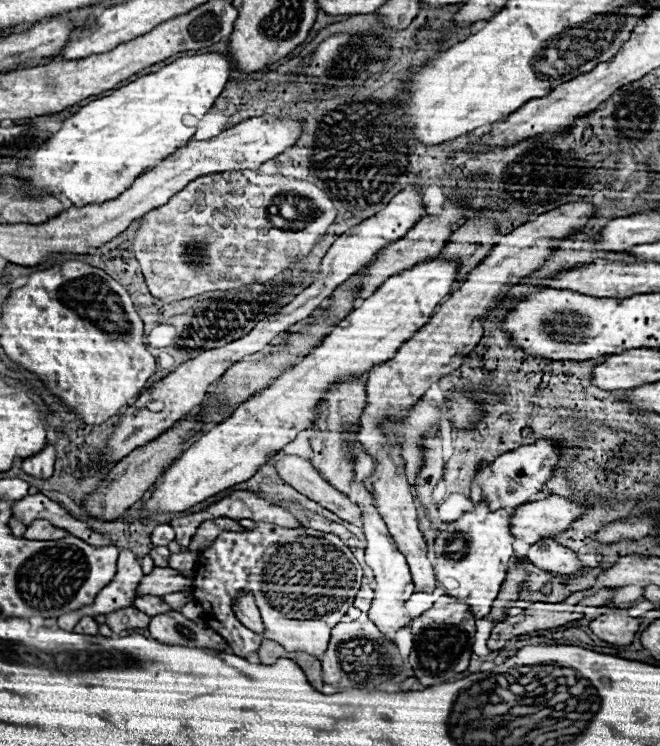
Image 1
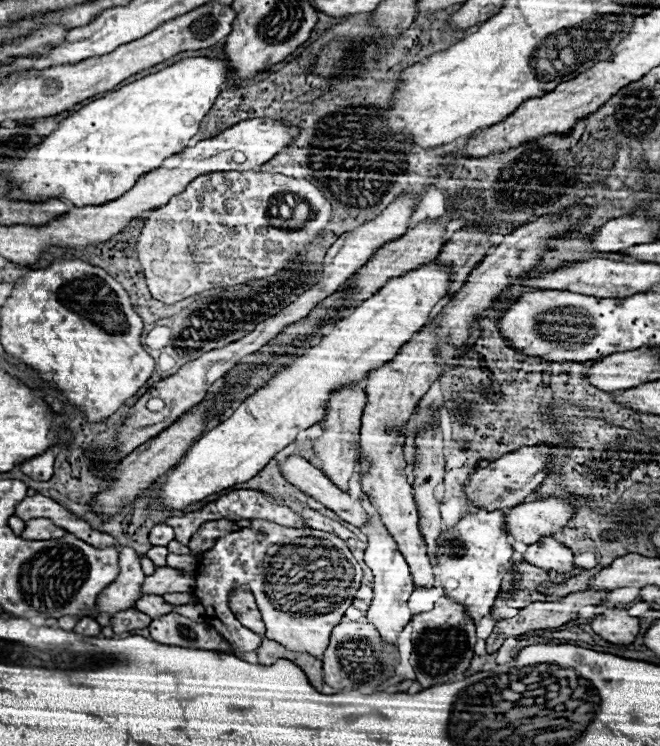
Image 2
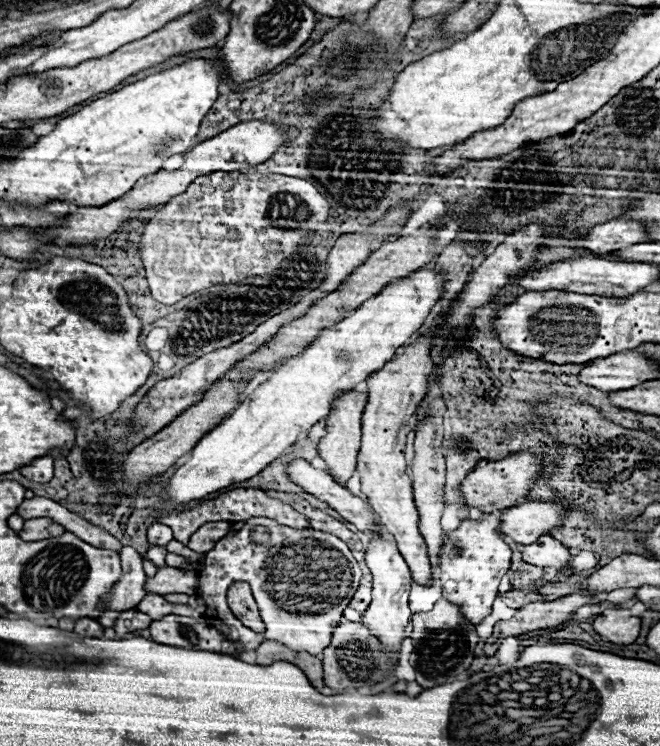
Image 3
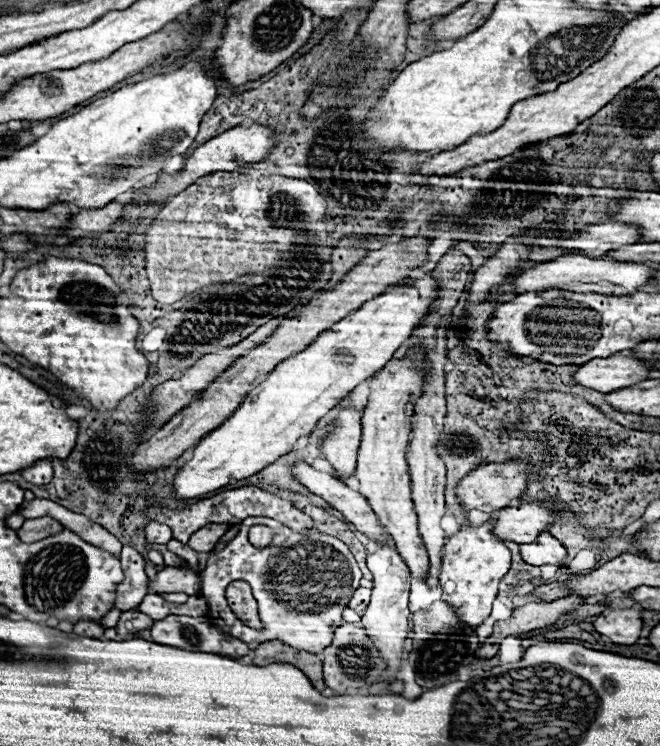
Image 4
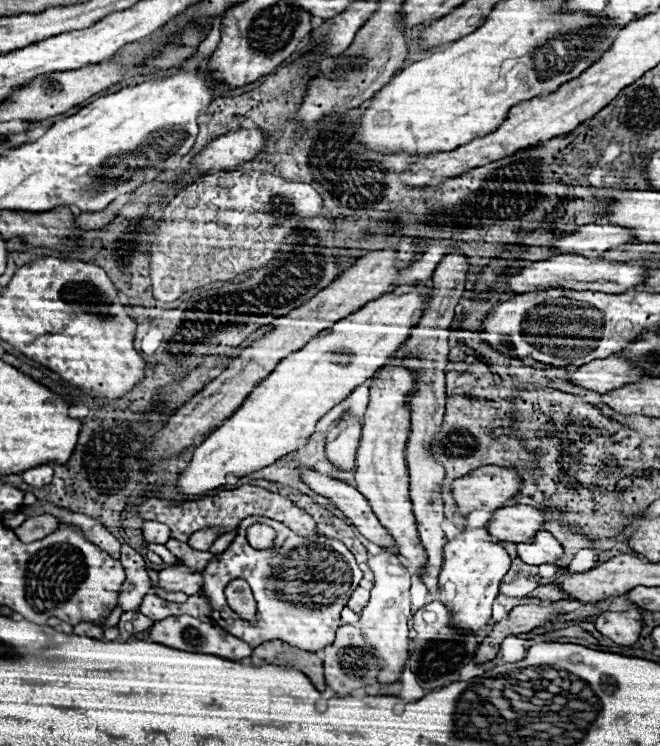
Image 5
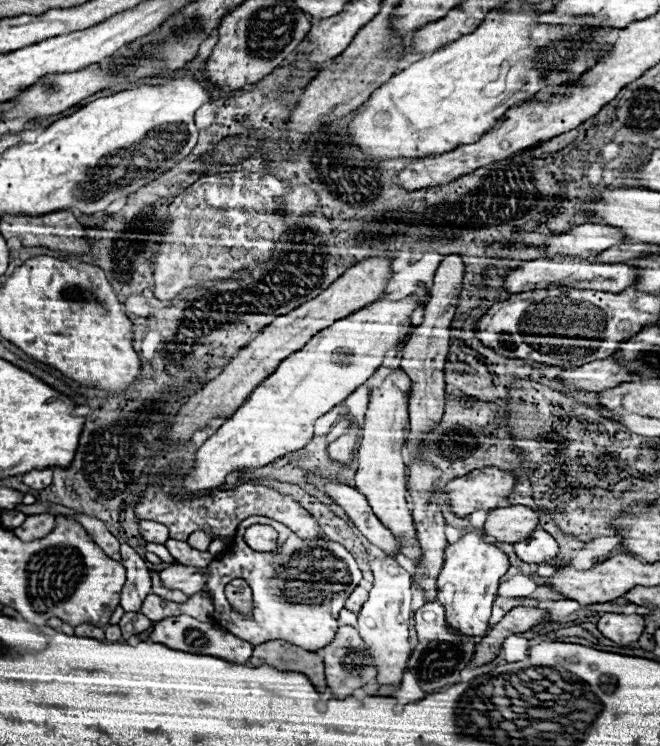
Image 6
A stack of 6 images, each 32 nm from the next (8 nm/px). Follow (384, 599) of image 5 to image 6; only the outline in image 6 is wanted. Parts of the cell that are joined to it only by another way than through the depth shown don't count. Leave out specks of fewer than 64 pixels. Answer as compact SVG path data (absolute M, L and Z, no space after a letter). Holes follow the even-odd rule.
M380 556L370 560L370 568L374 572L374 586L366 604L358 614L358 630L364 638L370 656L374 658L374 666L378 668L378 684L400 684L402 674L406 670L406 662L410 656L410 574L398 566L394 556Z

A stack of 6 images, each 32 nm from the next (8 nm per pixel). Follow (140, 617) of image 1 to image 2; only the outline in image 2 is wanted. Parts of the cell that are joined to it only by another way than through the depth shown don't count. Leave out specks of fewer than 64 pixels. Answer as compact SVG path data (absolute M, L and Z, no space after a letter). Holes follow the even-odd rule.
M128 608L128 610L116 612L110 618L110 628L116 634L122 634L122 632L130 632L130 630L136 630L136 628L146 628L150 624L150 620L152 620L150 616L138 612L136 608Z

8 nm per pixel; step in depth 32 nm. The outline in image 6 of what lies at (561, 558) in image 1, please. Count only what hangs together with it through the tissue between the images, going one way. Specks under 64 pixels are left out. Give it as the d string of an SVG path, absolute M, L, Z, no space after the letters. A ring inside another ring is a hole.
M536 528L534 534L528 540L516 542L514 548L516 548L518 558L528 562L528 564L552 562L558 556L558 552L560 552L556 540L542 528Z

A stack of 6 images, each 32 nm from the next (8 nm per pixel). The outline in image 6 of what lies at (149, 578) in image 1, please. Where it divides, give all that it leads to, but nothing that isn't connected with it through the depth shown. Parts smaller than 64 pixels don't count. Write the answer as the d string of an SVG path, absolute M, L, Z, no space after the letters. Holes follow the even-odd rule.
M174 564L160 572L160 580L166 588L182 590L188 596L198 594L206 588L206 568L192 568L184 564Z

